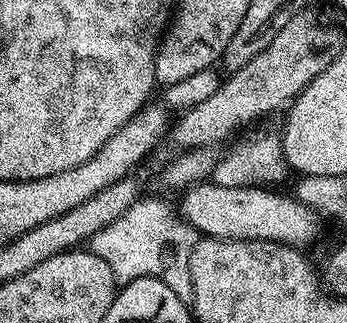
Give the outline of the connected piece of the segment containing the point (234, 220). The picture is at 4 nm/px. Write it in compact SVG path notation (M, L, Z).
M199 181L185 188L186 196L184 196L182 199L180 215L181 218L185 220L185 222L189 223L195 231L211 239L247 239L248 241L272 241L273 243L286 243L289 245L289 247L297 247L299 249L305 248L305 243L310 242L318 233L318 223L320 224L319 216L315 215L314 212L309 211L305 205L303 205L293 196L287 195L287 197L282 197L278 193L265 191L266 189L267 188L262 185L251 185L248 187L225 187L224 185L220 185L217 181Z

